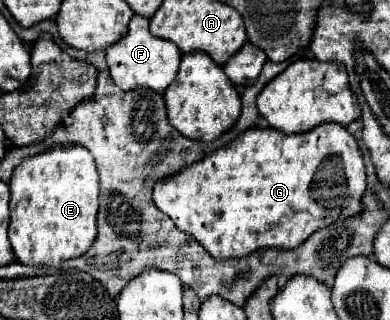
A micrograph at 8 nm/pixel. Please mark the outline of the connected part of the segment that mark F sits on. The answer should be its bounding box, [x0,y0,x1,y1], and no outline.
[106,16,182,94]

